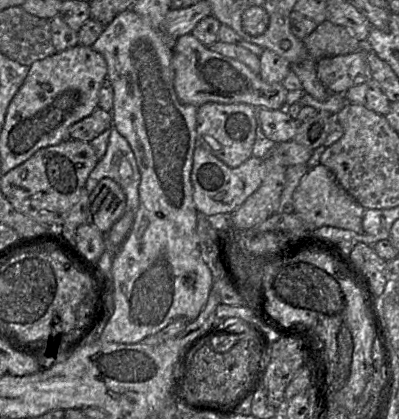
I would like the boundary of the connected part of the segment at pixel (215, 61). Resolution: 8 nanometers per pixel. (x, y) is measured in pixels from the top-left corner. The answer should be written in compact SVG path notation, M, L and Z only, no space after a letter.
M192 34L180 36L173 49L174 88L183 104L247 104L256 109L283 109L288 91L281 83L267 83L244 63L212 51Z

